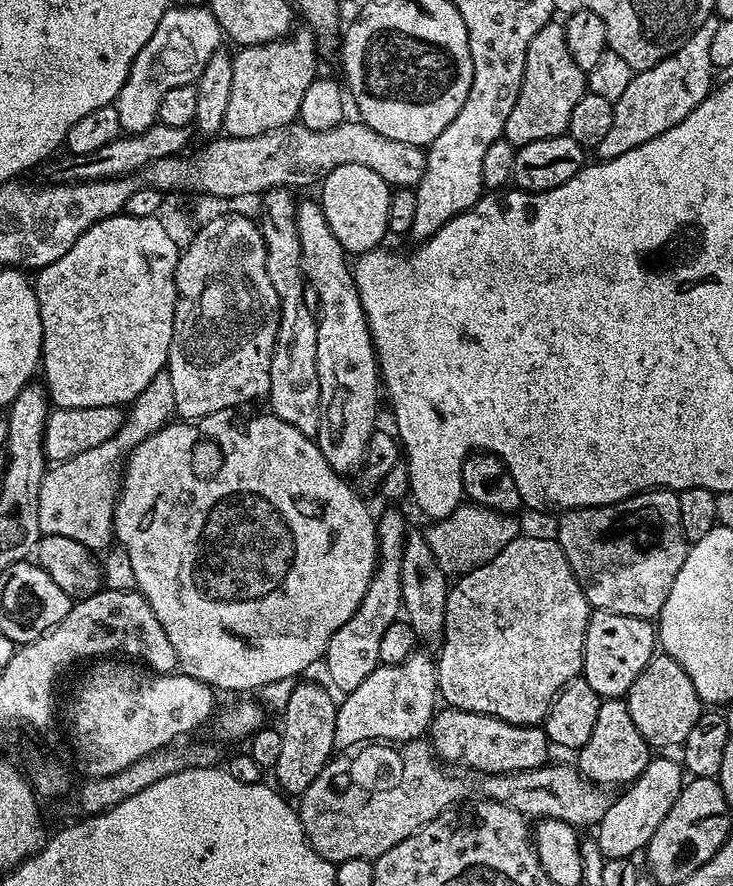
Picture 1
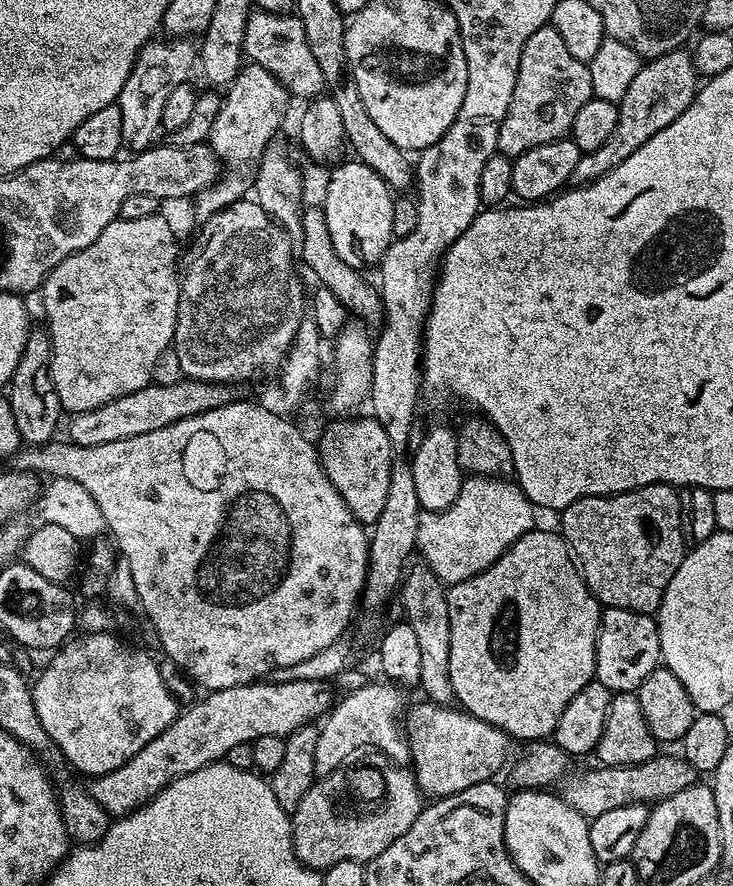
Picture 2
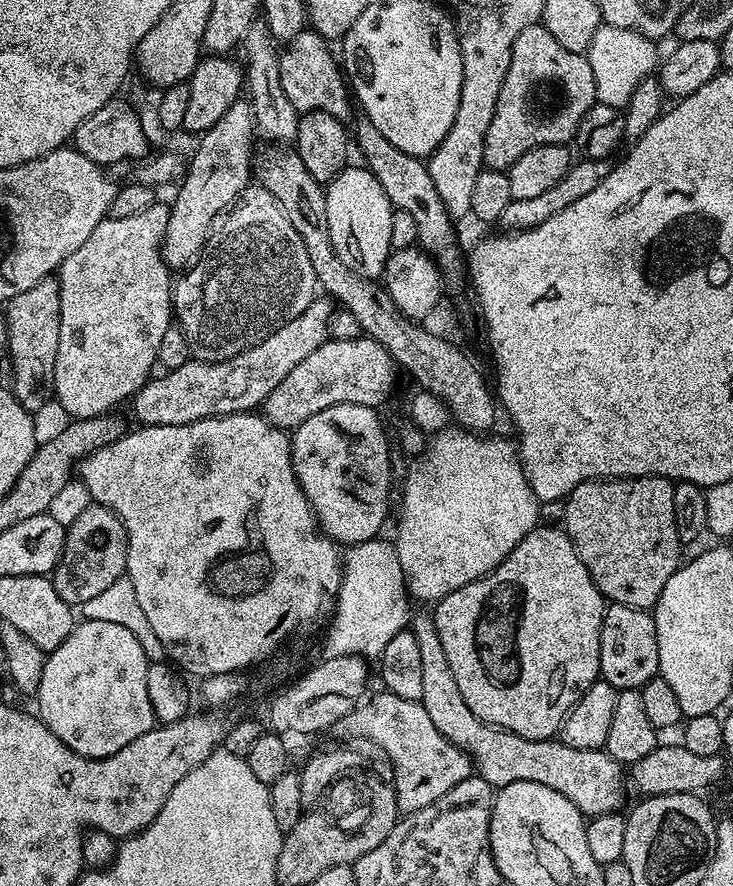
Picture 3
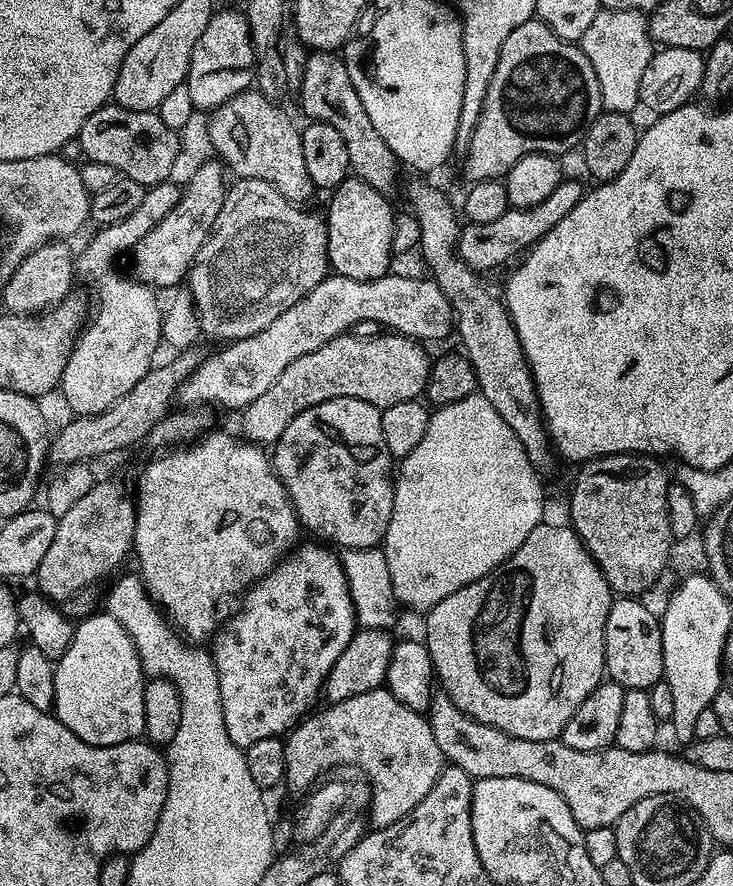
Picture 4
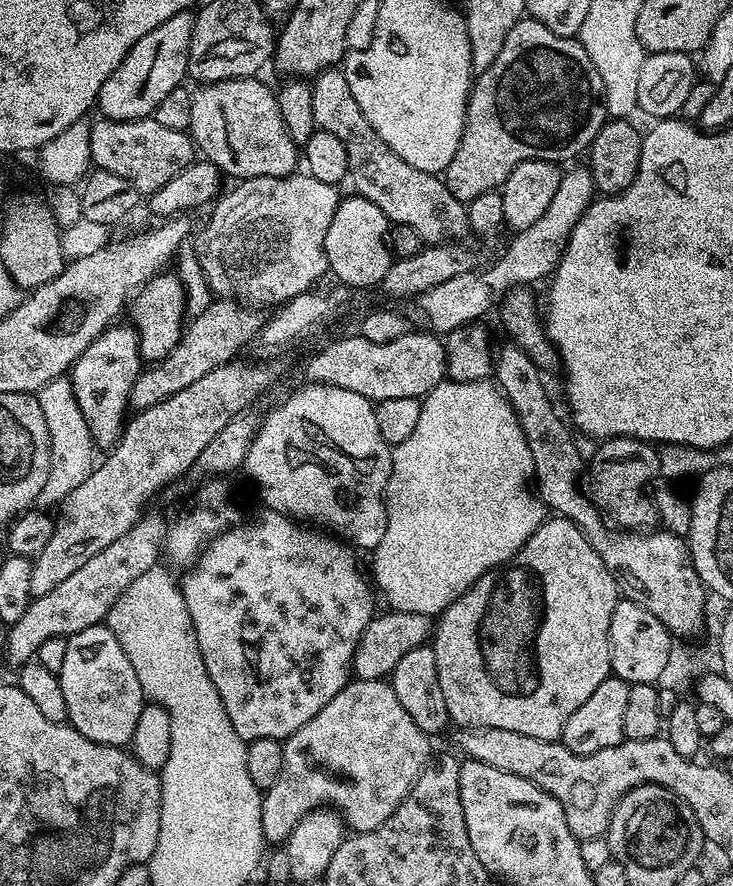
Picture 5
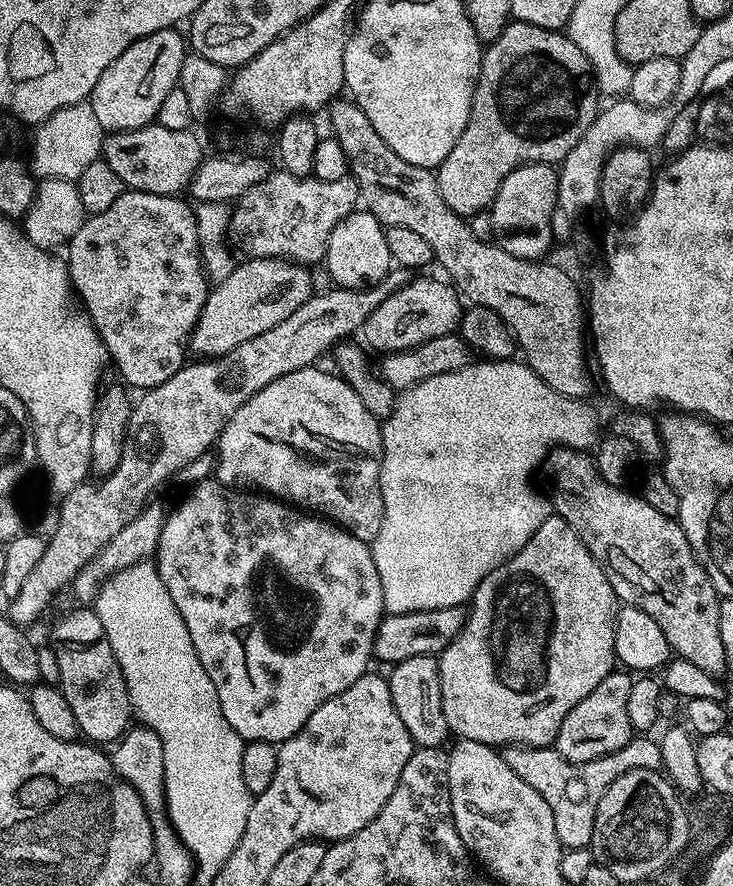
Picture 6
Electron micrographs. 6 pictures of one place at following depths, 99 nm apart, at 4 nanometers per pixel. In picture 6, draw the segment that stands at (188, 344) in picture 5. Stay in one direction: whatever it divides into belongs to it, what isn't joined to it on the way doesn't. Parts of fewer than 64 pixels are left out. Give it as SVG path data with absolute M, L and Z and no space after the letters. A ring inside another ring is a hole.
M269 256L245 261L245 264L237 263L230 276L209 291L192 331L190 348L193 353L197 352L197 357L225 356L230 350L242 346L242 342L250 342L250 338L274 330L278 322L286 322L286 318L314 294L312 276L308 273L311 271L303 264Z

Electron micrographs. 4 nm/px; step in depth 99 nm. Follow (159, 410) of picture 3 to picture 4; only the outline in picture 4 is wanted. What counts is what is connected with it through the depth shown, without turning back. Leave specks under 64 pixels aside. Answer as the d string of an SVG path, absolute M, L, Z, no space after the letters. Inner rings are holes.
M389 272L382 278L358 280L346 278L345 275L330 274L318 286L310 290L309 294L304 295L294 306L290 306L290 310L278 314L278 318L274 318L274 322L270 322L266 330L250 338L231 341L227 346L221 347L224 348L221 352L216 352L213 356L205 355L200 365L180 383L179 403L184 403L181 405L189 409L217 404L220 408L243 410L250 402L254 402L254 398L259 398L265 390L270 390L270 386L274 386L278 374L282 374L282 370L286 370L290 362L294 362L303 354L313 353L319 346L351 331L354 325L362 321L373 321L382 328L397 335L408 336L417 342L442 340L448 334L450 336L454 328L452 305L435 280L429 277L425 276L422 279Z

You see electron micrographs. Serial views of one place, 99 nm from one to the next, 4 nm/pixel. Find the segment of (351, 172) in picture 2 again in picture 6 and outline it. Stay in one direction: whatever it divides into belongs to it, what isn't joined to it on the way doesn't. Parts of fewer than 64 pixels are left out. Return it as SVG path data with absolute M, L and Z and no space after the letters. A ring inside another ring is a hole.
M354 210L338 226L334 226L328 235L328 249L323 263L328 264L328 272L332 275L331 283L342 288L372 288L394 265L390 246L386 246L386 228L374 214L367 210Z

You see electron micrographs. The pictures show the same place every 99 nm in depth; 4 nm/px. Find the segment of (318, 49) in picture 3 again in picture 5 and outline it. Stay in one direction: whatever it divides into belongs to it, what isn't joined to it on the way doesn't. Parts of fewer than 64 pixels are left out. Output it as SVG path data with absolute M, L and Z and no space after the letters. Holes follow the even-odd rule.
M339 67L320 73L311 81L311 86L317 129L338 134L342 146L346 146L350 184L356 187L353 189L359 195L374 202L374 206L378 206L393 225L414 226L425 245L456 242L469 235L465 201L454 198L439 175L414 170L410 162L402 162L402 158L398 158L398 154L378 138L378 130L366 122L366 114L362 114L362 106L354 102L354 94Z

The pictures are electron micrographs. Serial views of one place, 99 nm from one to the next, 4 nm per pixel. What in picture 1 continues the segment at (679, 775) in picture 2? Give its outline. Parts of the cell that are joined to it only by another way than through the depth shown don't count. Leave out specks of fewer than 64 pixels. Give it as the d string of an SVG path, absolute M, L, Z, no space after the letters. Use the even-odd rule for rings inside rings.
M549 762L543 768L522 770L521 772L503 772L497 776L485 775L480 784L481 797L497 800L518 810L526 818L561 820L583 830L584 827L599 824L601 818L610 810L613 797L607 796L601 785L580 774L579 767Z

